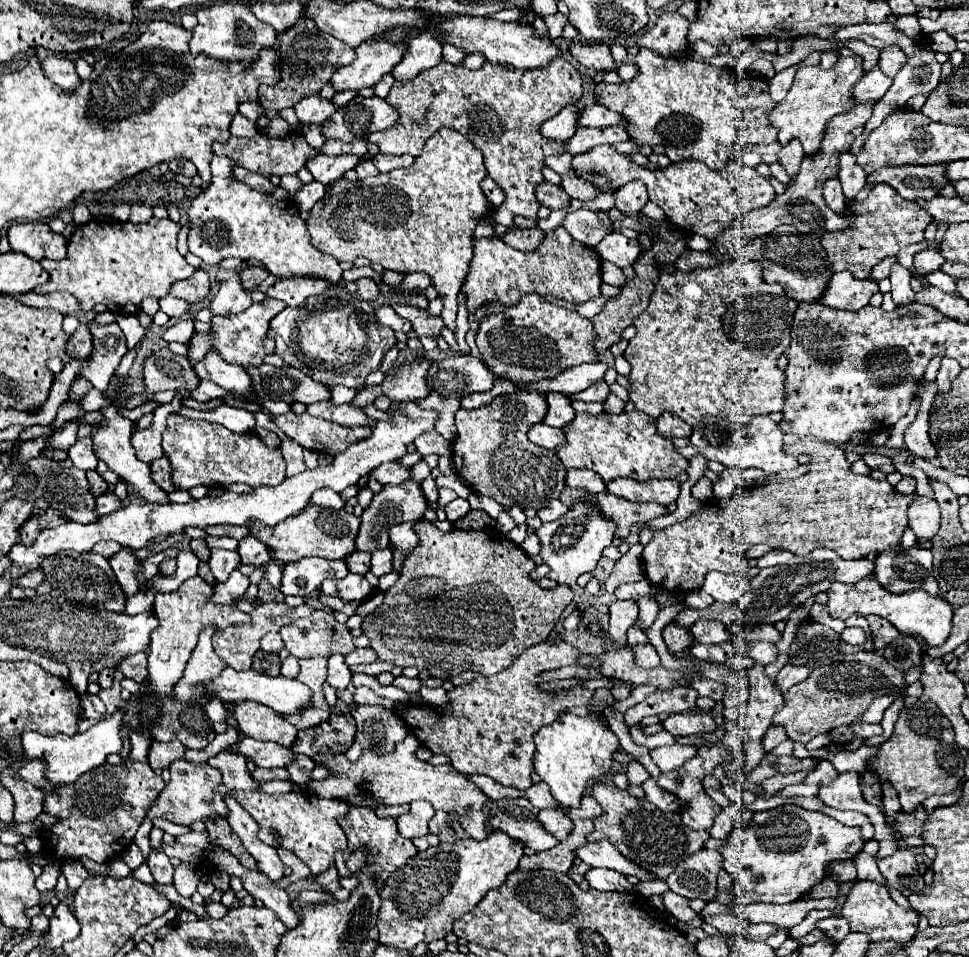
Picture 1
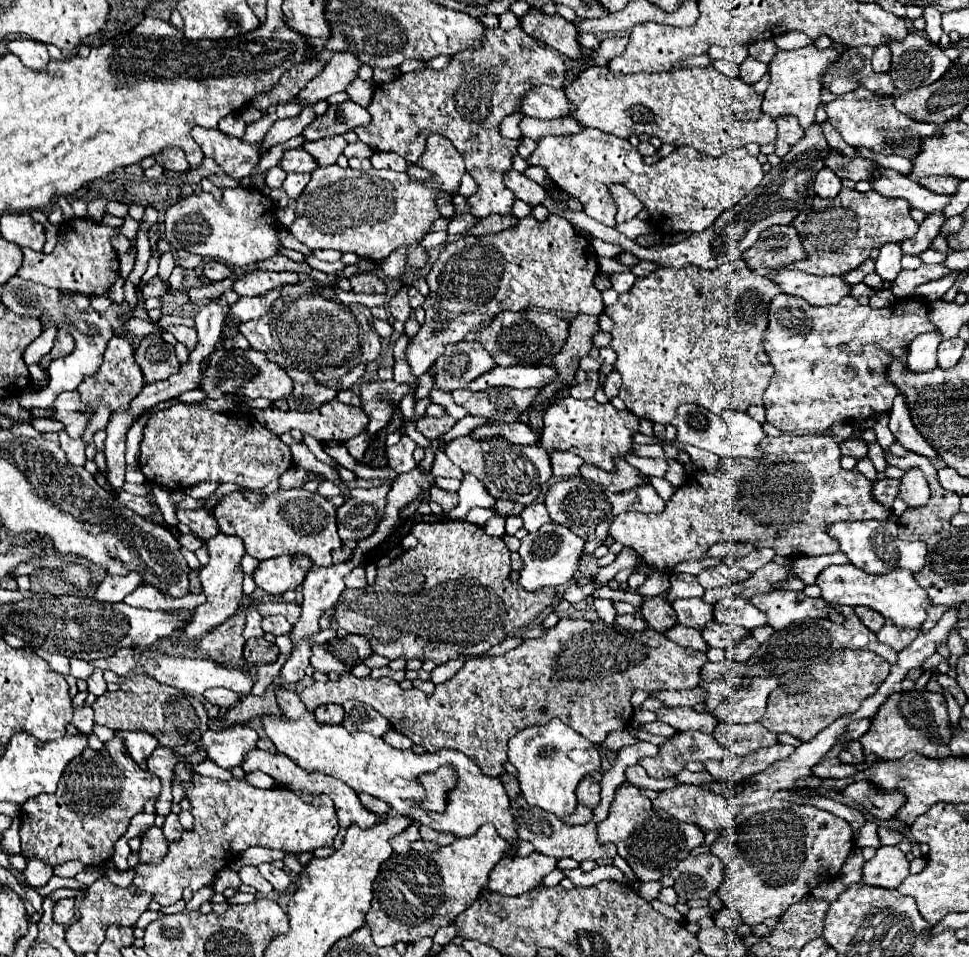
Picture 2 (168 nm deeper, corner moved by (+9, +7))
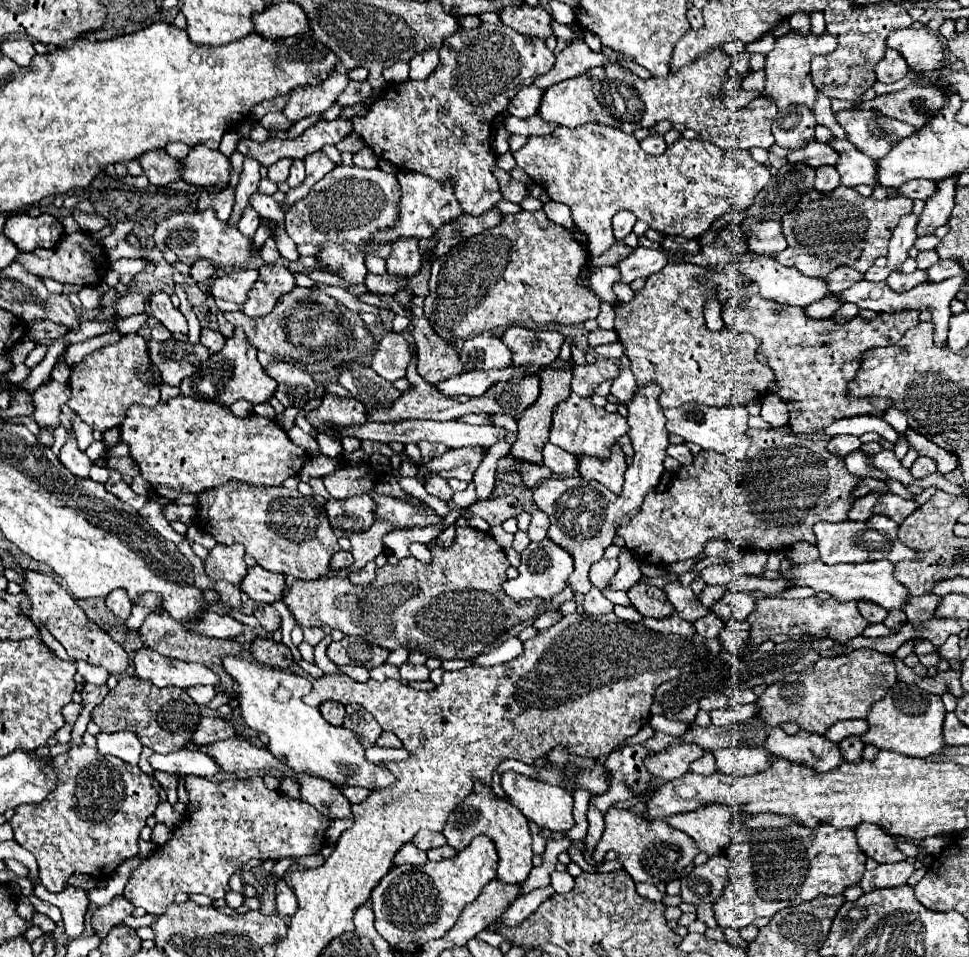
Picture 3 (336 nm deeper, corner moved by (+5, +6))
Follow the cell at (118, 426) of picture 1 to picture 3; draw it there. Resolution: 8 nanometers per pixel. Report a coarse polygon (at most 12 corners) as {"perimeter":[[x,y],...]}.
{"perimeter":[[50,380],[32,392],[32,418],[56,430],[70,386]]}

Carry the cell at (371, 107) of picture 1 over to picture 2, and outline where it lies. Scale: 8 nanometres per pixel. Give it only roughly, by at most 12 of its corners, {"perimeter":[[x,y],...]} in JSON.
{"perimeter":[[352,101],[330,105],[302,131],[318,141],[370,123],[370,113]]}

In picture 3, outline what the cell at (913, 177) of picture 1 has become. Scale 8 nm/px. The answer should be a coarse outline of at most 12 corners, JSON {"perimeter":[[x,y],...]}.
{"perimeter":[[812,140],[790,152],[790,162],[808,162],[818,168],[836,166],[838,154],[830,144]]}

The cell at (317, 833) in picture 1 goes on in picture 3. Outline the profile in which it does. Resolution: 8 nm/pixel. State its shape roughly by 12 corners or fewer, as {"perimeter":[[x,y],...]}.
{"perimeter":[[186,776],[196,806],[130,876],[162,914],[252,858],[318,854],[330,818],[260,776]]}

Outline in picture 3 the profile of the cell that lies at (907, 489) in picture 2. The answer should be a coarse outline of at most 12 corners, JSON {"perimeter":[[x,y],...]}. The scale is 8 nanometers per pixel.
{"perimeter":[[918,456],[910,472],[916,480],[936,472],[936,462]]}

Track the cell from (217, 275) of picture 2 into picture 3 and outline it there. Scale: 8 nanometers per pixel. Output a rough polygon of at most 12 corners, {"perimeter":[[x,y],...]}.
{"perimeter":[[198,260],[190,276],[194,282],[206,282],[216,268],[210,262]]}

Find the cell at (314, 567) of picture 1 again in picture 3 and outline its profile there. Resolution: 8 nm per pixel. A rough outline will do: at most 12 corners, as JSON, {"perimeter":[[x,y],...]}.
{"perimeter":[[248,568],[240,586],[250,600],[272,604],[284,598],[286,576]]}

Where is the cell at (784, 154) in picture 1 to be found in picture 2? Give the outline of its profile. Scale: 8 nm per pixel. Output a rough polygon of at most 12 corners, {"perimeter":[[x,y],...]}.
{"perimeter":[[778,117],[776,155],[784,157],[802,137],[796,117]]}

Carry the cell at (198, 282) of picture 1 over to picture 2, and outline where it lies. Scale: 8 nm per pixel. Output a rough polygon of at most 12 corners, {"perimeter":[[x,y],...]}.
{"perimeter":[[158,277],[142,287],[140,297],[162,297],[168,293]]}

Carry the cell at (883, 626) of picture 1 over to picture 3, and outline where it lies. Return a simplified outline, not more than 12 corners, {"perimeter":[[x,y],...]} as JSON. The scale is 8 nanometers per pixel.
{"perimeter":[[858,602],[862,618],[870,624],[884,622],[888,612],[870,602]]}

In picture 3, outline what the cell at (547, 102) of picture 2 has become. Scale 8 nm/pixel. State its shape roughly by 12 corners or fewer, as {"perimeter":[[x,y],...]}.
{"perimeter":[[522,88],[510,102],[508,114],[530,118],[540,108],[544,90]]}

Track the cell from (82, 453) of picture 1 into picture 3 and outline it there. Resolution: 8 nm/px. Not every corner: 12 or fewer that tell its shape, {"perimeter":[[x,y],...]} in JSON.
{"perimeter":[[59,418],[68,429],[68,440],[60,450],[60,460],[72,474],[86,478],[92,462],[78,448],[70,419]]}

